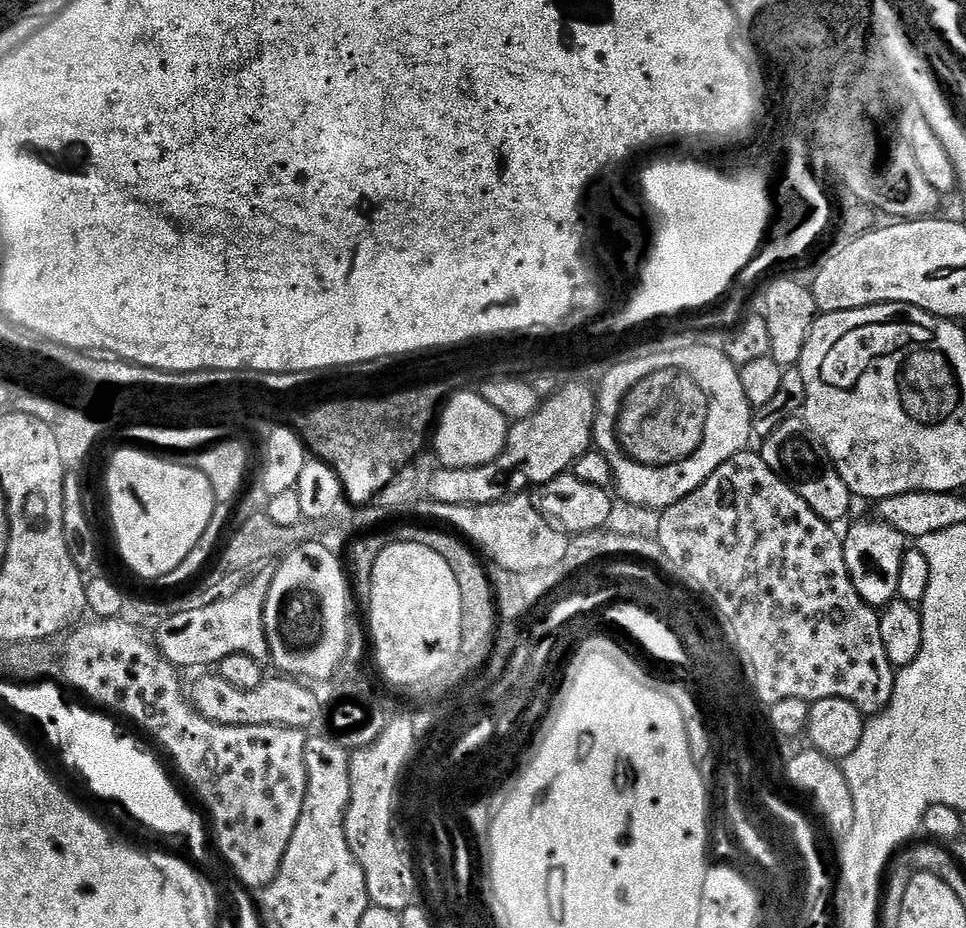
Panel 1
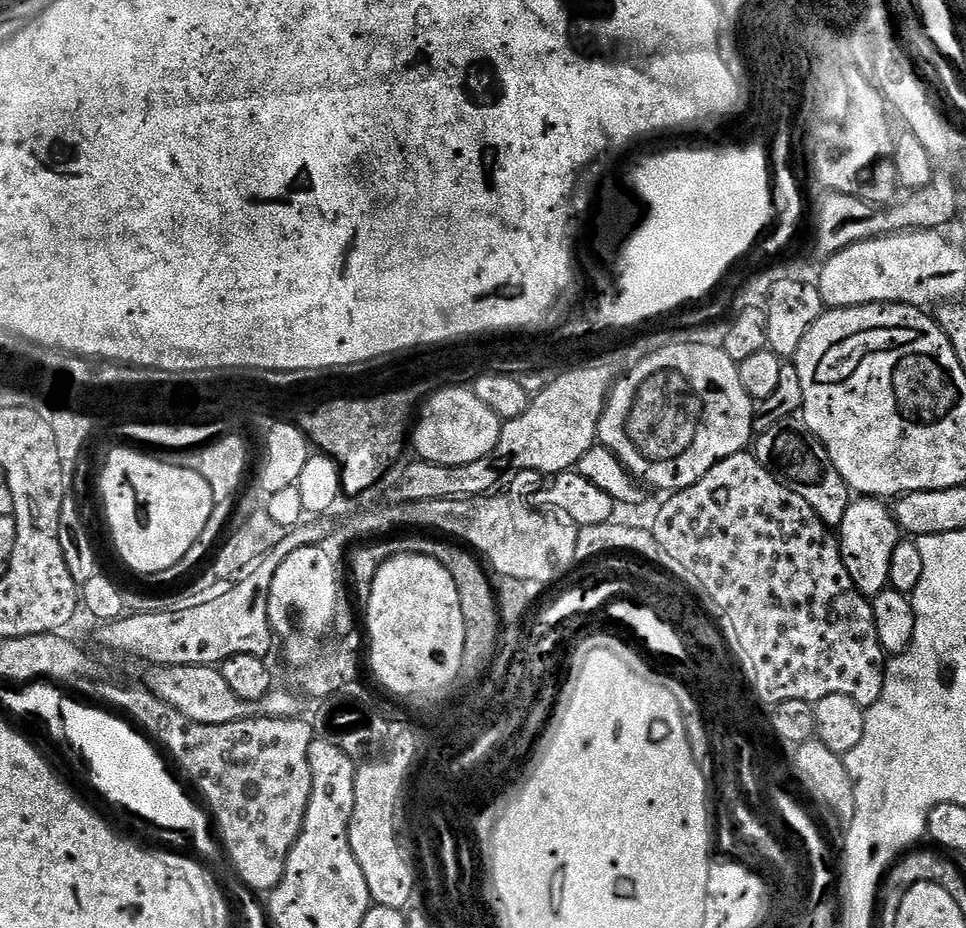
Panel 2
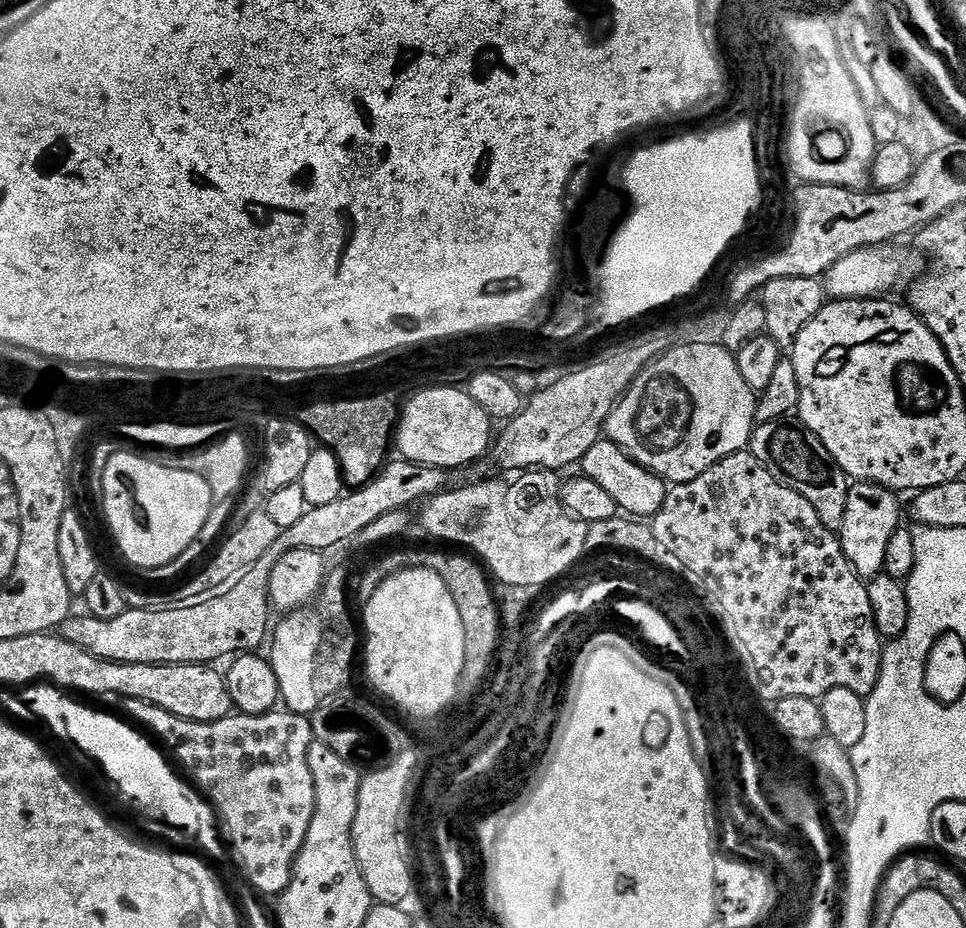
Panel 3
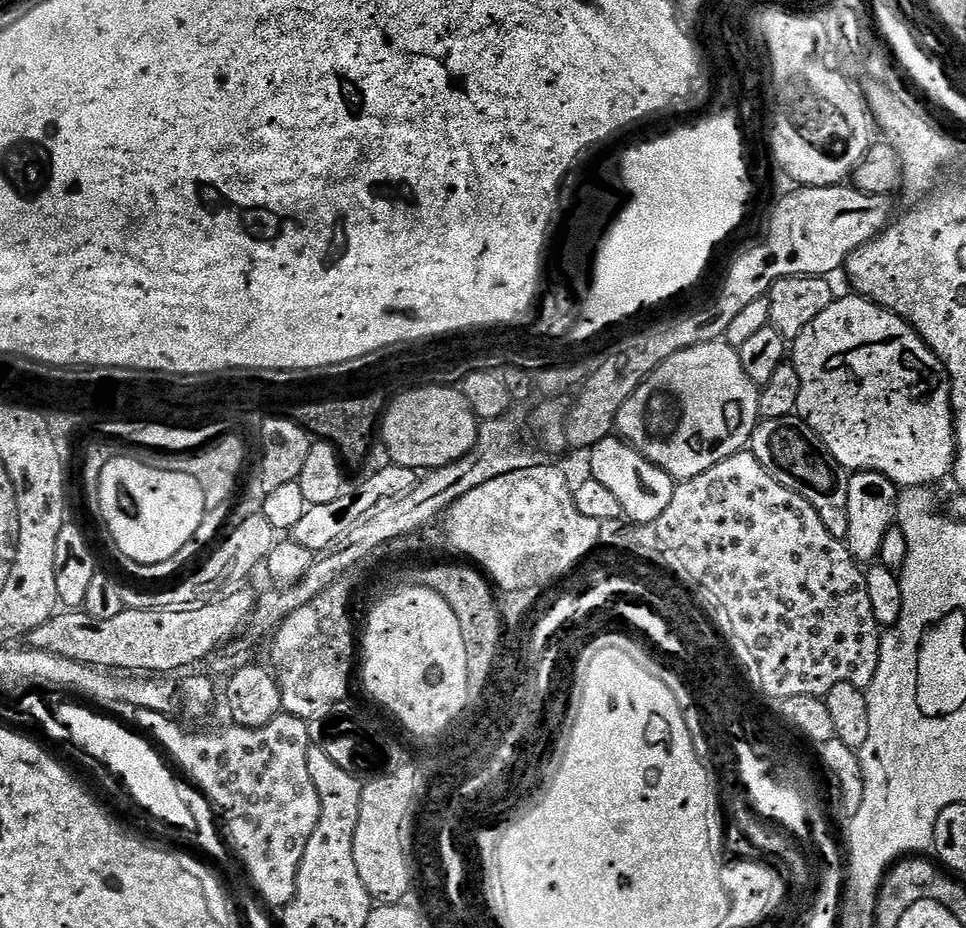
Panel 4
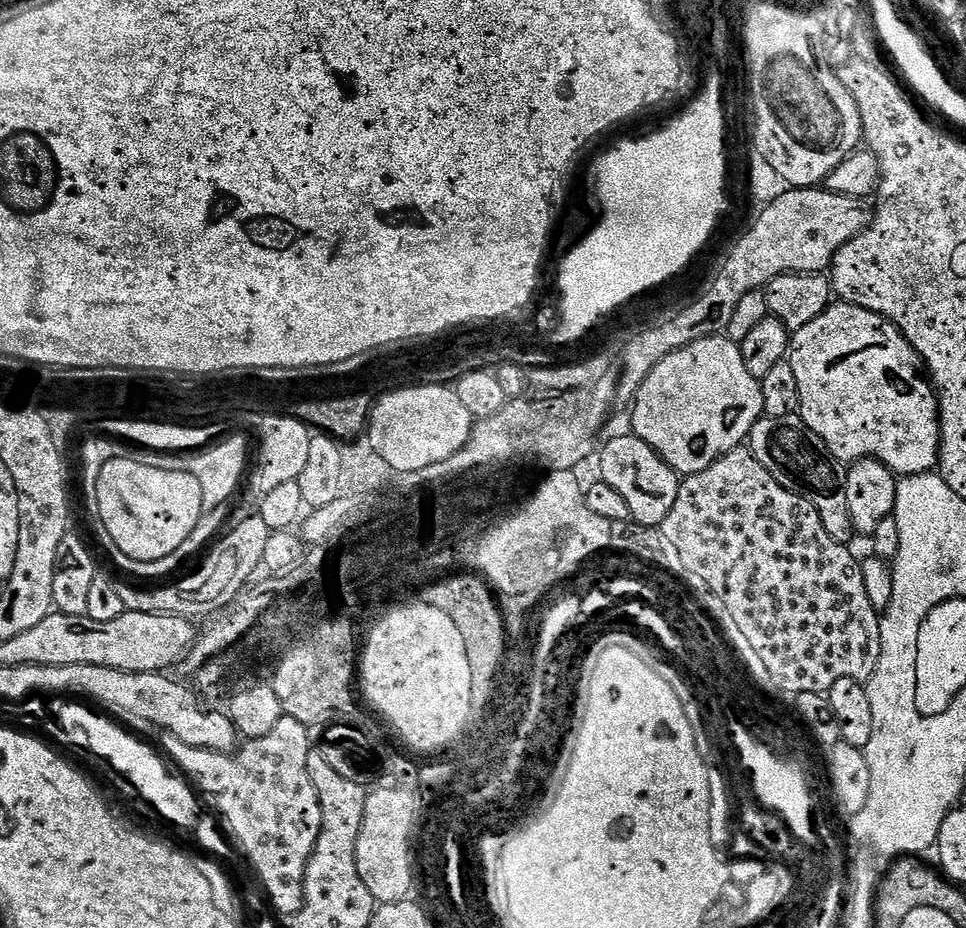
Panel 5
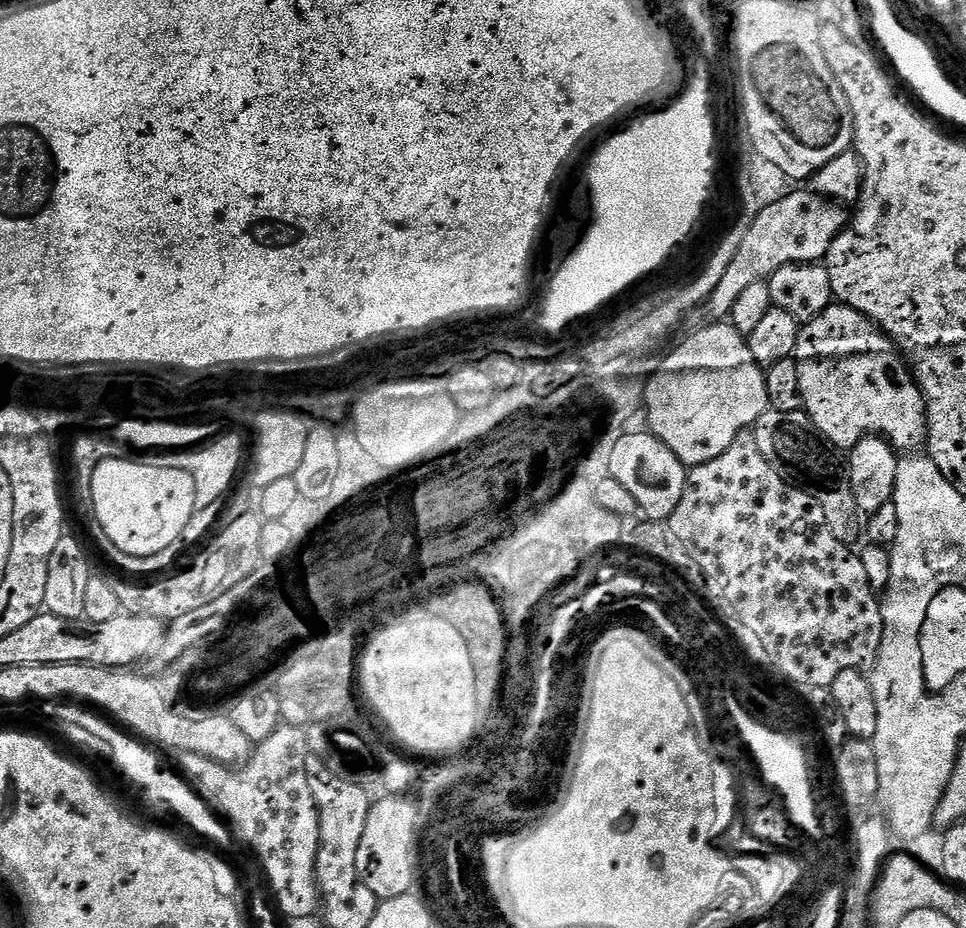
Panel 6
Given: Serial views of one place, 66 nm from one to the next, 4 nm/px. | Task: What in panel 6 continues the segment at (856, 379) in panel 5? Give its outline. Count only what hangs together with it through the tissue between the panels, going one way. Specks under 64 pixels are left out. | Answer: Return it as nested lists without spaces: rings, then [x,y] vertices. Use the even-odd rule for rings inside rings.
[[[836,302],[832,307],[828,308],[822,314],[818,314],[818,318],[807,321],[800,329],[800,337],[798,338],[798,346],[796,347],[796,355],[794,357],[798,366],[798,378],[802,382],[802,398],[804,399],[803,411],[808,413],[813,426],[817,432],[837,450],[850,450],[858,442],[862,442],[864,436],[883,436],[897,453],[912,454],[917,450],[923,449],[926,444],[926,433],[928,423],[926,422],[926,414],[924,413],[924,396],[920,393],[920,387],[916,385],[916,379],[912,377],[912,373],[904,359],[896,350],[896,345],[876,327],[872,321],[858,310],[847,308],[845,304]]]

